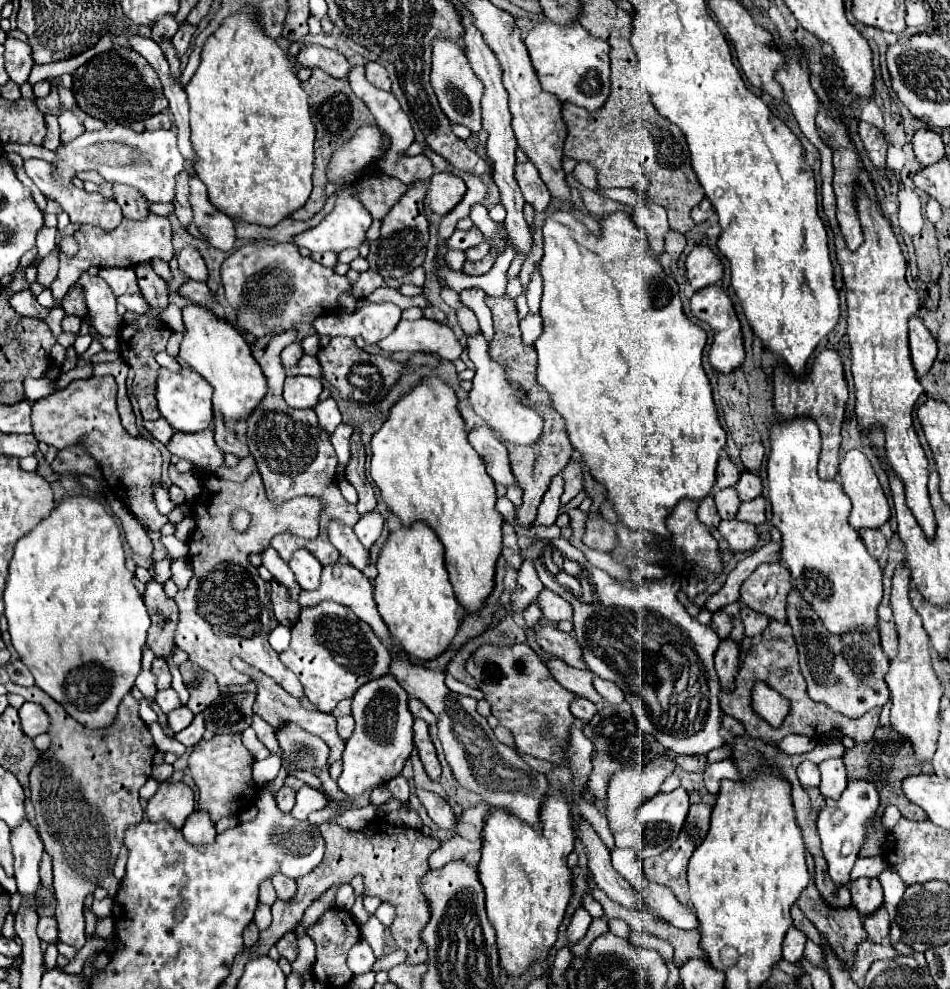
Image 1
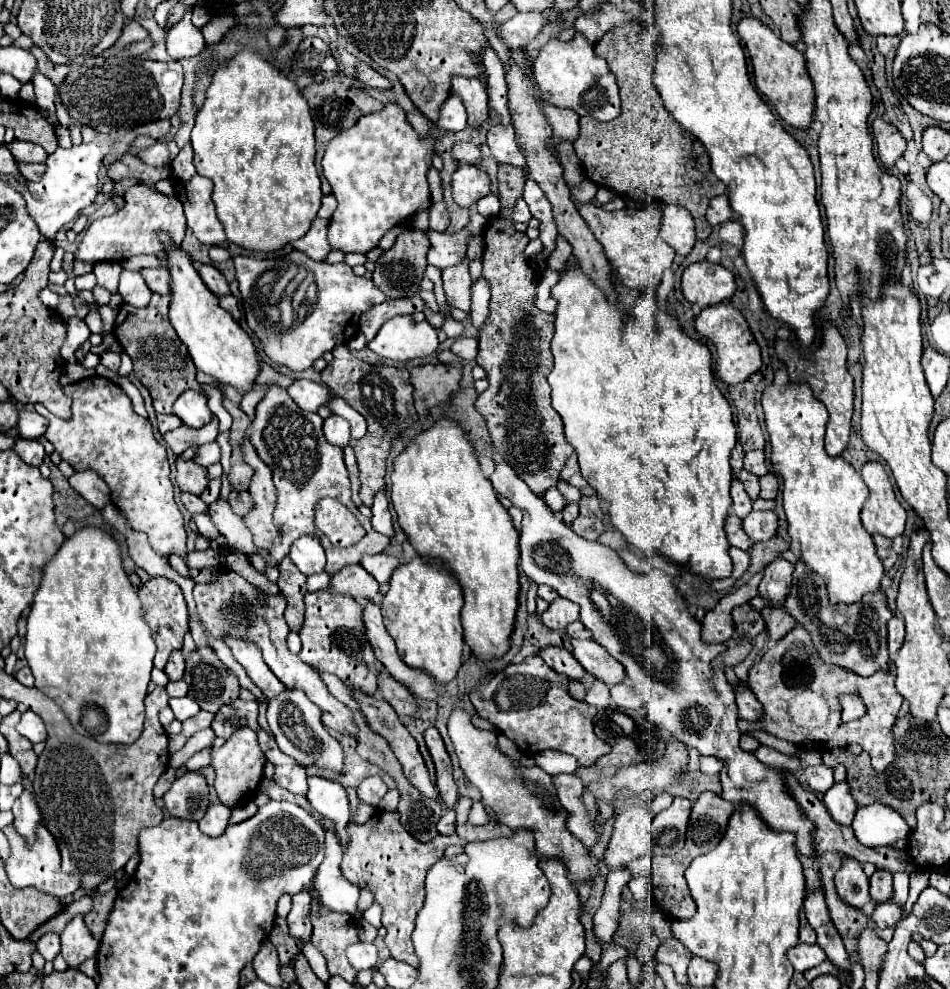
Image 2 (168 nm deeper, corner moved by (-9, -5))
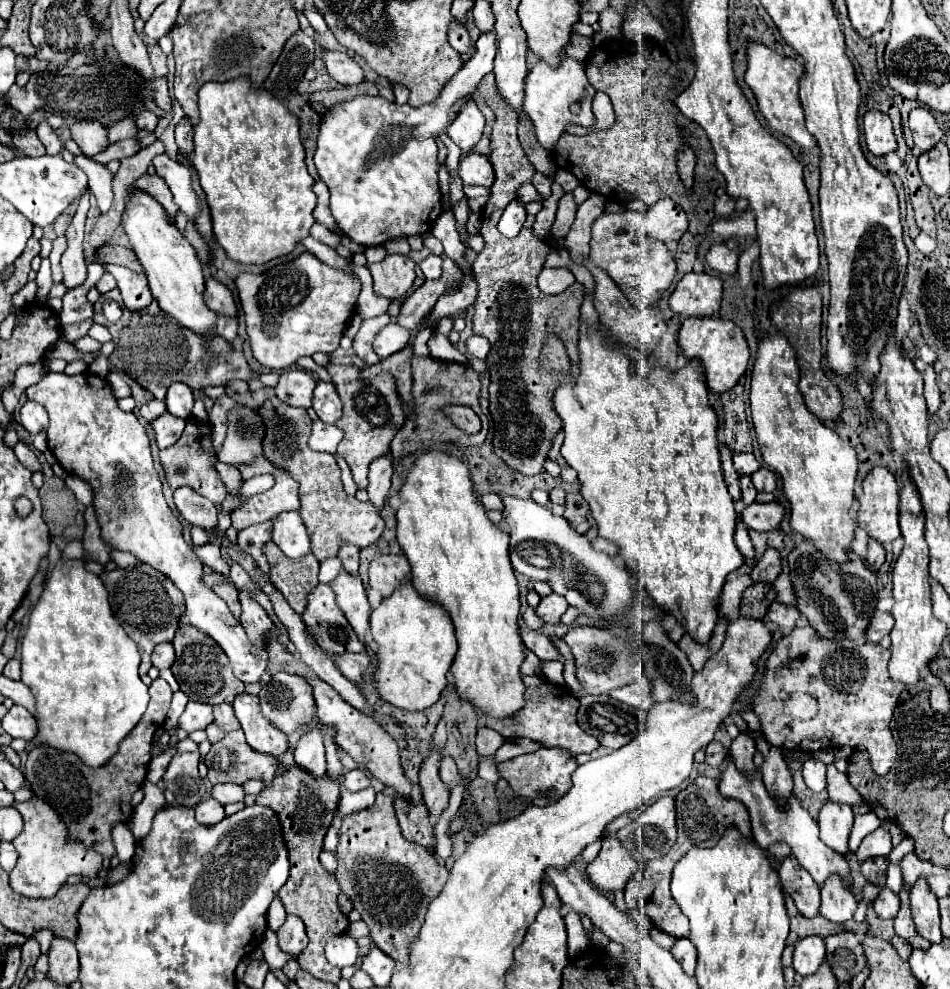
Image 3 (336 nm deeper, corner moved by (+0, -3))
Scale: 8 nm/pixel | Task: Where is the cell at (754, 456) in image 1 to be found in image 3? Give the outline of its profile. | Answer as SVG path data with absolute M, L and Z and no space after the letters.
M734 454L734 468L738 474L752 474L760 468L760 464L756 462L754 454Z

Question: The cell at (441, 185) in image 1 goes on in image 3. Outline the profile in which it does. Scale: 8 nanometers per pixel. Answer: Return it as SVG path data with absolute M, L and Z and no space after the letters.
M470 152L460 160L460 170L458 170L462 182L468 184L478 184L484 188L490 188L494 182L494 168L490 164L490 158L484 154Z

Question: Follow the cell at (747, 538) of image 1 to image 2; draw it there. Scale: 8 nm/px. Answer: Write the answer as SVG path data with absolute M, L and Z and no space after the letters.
M751 512L743 518L743 530L751 542L765 542L775 536L777 514L775 512Z

